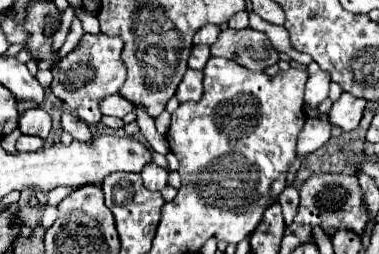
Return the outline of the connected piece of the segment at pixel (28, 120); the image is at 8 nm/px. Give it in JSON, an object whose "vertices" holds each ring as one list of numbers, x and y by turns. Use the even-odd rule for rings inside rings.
{"vertices":[[30,109,26,111,22,117,20,117,20,123,18,123,20,131,24,135,36,135,36,137,42,137,46,139,50,129,52,129,52,119,50,115,44,111,44,109]]}

